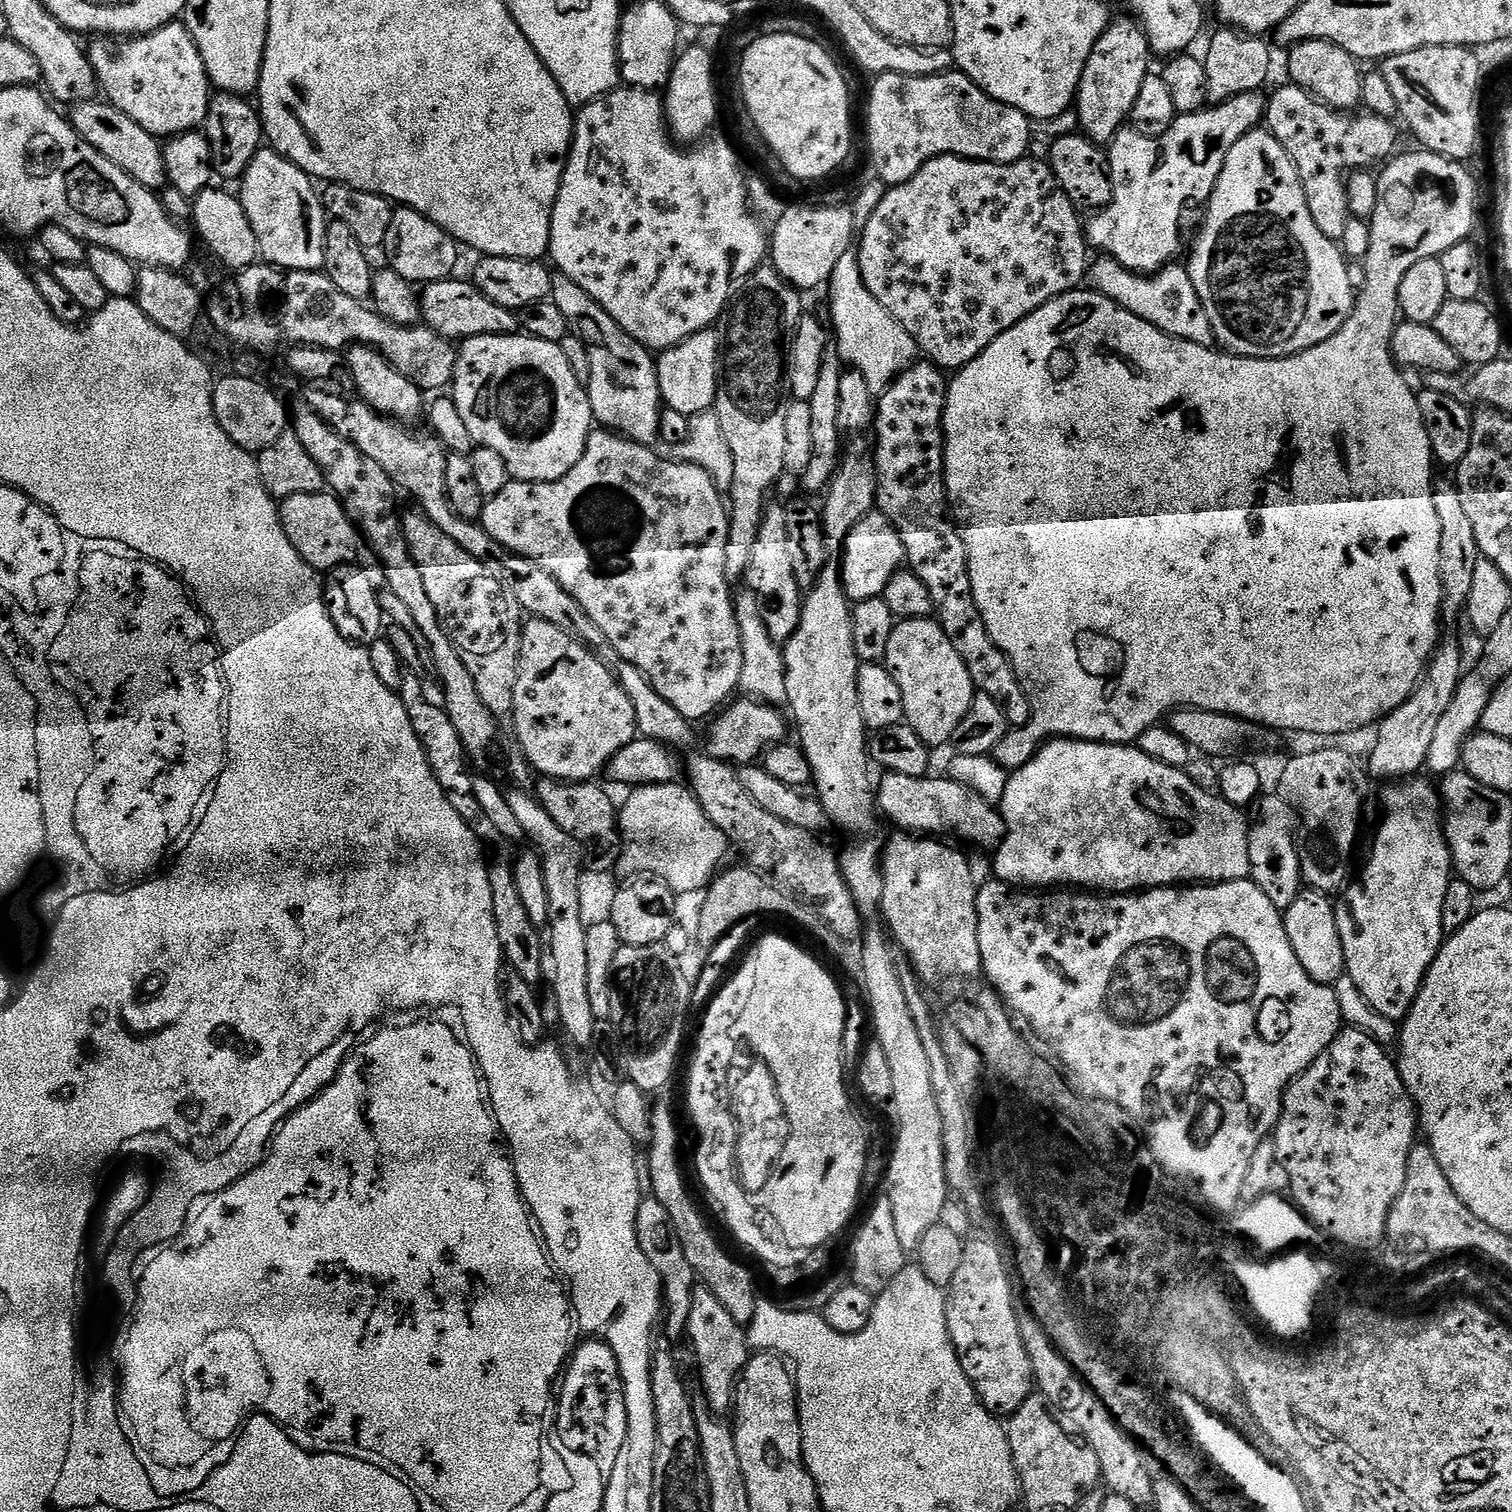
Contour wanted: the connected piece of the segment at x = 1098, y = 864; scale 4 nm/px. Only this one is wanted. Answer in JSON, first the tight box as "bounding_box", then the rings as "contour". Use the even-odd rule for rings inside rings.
{"bounding_box":[994,738,1252,894],"contour":[[[1053,738],[1036,751],[1036,756],[1026,766],[1011,773],[1004,796],[1000,799],[998,811],[1002,817],[1002,839],[995,849],[994,876],[997,880],[1028,890],[1048,890],[1053,886],[1075,886],[1080,890],[1099,890],[1104,894],[1135,894],[1150,888],[1171,888],[1192,886],[1197,882],[1222,884],[1226,880],[1247,880],[1252,874],[1250,858],[1249,825],[1244,824],[1241,809],[1228,804],[1223,798],[1202,790],[1188,776],[1187,771],[1171,768],[1146,754],[1139,746],[1132,744],[1103,744],[1093,740],[1070,740]]]}

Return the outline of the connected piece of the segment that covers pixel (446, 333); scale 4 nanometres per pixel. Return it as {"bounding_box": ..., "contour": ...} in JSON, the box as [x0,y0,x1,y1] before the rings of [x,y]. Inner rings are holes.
{"bounding_box":[418,278,522,342],"contour":[[[449,278],[423,285],[418,297],[420,315],[427,327],[453,342],[463,342],[475,336],[514,336],[521,331],[522,324],[517,313],[498,306],[498,302],[490,302],[490,298],[483,296],[475,284],[467,279],[456,279]]]}

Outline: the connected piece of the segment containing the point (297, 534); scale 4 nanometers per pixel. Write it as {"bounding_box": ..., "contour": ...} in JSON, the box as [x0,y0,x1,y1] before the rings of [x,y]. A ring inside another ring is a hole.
{"bounding_box":[280,490,362,570],"contour":[[[325,490],[318,494],[294,494],[280,505],[280,521],[286,530],[286,538],[298,550],[298,554],[311,568],[331,570],[357,559],[356,551],[362,548],[362,537],[343,504]]]}

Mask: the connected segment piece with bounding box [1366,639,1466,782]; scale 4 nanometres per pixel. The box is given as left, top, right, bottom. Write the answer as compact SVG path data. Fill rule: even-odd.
M1445 639L1432 654L1432 659L1428 662L1428 667L1424 670L1424 675L1416 684L1416 689L1402 702L1402 706L1394 709L1389 716L1385 716L1379 721L1376 732L1376 745L1372 748L1372 753L1368 756L1366 768L1373 777L1377 776L1384 782L1400 782L1405 778L1412 778L1417 775L1419 768L1423 769L1428 762L1430 754L1430 745L1434 743L1434 734L1438 734L1438 722L1442 722L1442 714L1446 714L1446 709L1450 707L1450 702L1460 685L1460 677L1466 671L1464 664L1464 652L1460 649L1460 644L1456 640Z

